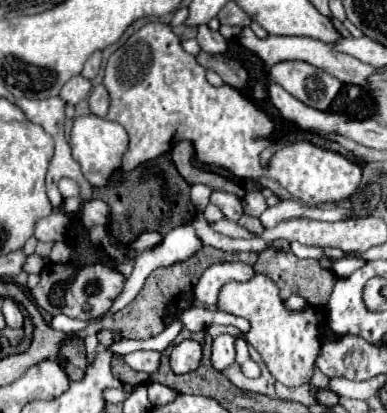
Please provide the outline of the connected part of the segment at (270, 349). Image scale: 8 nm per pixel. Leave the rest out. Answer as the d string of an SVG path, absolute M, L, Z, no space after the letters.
M254 274L248 282L228 282L222 286L216 302L218 310L246 318L250 330L240 334L258 350L270 374L286 386L310 384L320 350L320 326L324 324L324 308L306 306L306 310L286 310L280 290L266 274Z

